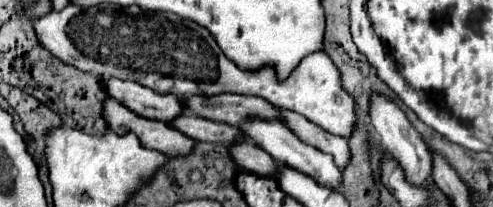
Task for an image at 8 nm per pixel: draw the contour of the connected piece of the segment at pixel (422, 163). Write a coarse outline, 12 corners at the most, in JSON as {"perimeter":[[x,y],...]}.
{"perimeter":[[386,95],[370,99],[382,147],[412,183],[432,175],[432,155],[404,111]]}

